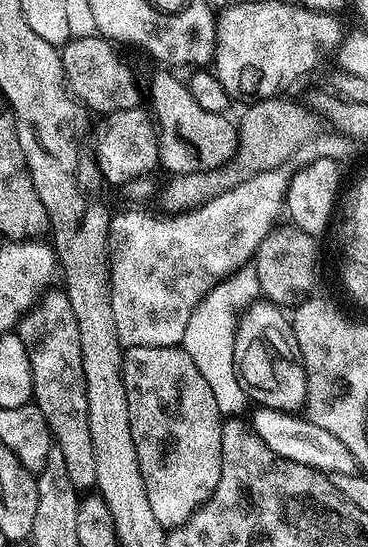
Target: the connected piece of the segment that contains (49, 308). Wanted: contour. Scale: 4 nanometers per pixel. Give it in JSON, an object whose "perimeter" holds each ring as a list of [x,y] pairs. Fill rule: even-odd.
{"perimeter":[[[47,292],[22,316],[16,332],[28,351],[28,363],[32,363],[33,404],[44,415],[53,444],[64,459],[64,471],[70,484],[78,491],[93,490],[96,447],[92,447],[92,431],[88,431],[88,395],[80,355],[80,331],[76,331],[76,315],[72,315],[72,303],[68,303],[65,292]]]}

